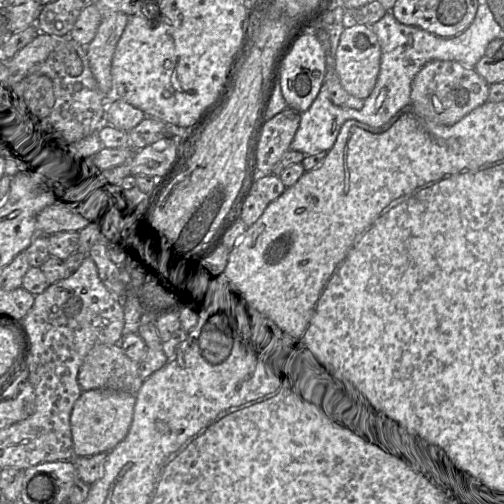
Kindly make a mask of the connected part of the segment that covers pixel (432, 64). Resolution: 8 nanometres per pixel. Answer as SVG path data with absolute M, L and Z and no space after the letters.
M433 60L425 64L414 77L410 105L425 120L451 126L488 101L489 86L475 68L464 67L456 61Z

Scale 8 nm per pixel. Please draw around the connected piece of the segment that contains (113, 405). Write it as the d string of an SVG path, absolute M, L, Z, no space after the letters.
M110 389L82 391L70 415L75 457L89 457L110 452L128 433L135 404L135 394Z

